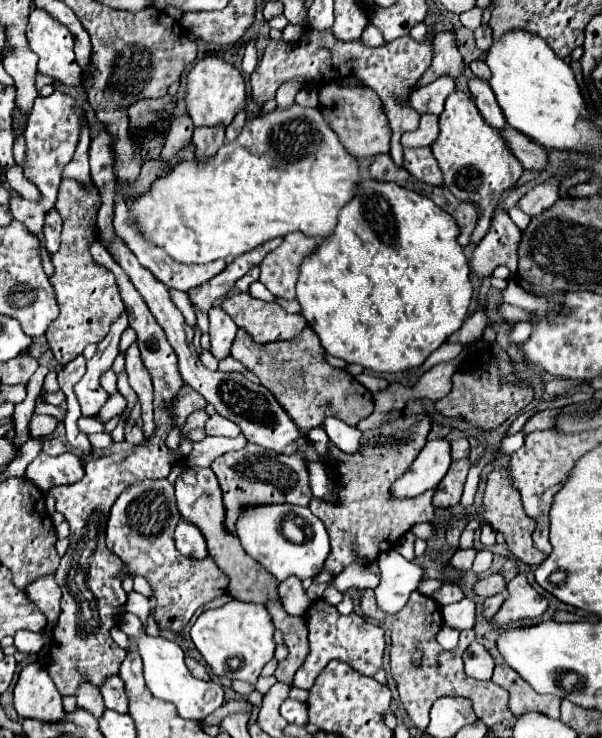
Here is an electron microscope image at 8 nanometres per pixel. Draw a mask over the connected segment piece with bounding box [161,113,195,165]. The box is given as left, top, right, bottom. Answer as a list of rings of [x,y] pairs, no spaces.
[[[185,113],[181,117],[177,117],[169,129],[169,135],[167,135],[167,143],[161,151],[161,159],[165,165],[171,163],[173,157],[177,157],[177,153],[183,149],[183,147],[189,147],[191,145],[191,137],[193,137],[193,121],[191,117]]]

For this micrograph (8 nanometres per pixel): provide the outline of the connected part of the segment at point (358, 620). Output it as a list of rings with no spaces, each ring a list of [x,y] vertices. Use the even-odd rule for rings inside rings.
[[[317,599],[311,603],[311,607],[305,613],[305,625],[309,629],[309,645],[311,645],[311,653],[305,659],[305,663],[299,667],[299,671],[295,673],[295,681],[293,685],[299,689],[309,691],[317,679],[317,675],[321,673],[321,669],[341,657],[341,661],[349,661],[349,665],[353,665],[361,675],[365,677],[373,677],[381,667],[383,667],[383,649],[385,649],[385,639],[383,639],[383,629],[375,623],[365,621],[361,615],[357,613],[349,613],[349,615],[341,615],[335,605],[325,603],[325,599]]]

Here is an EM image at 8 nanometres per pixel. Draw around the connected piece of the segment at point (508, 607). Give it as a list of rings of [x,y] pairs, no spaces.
[[[523,573],[507,583],[507,599],[501,609],[491,617],[493,627],[507,627],[521,619],[541,617],[547,611],[547,599],[539,595]]]

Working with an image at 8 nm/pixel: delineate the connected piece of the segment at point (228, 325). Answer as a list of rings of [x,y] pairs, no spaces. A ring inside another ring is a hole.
[[[211,307],[209,309],[209,335],[211,335],[211,353],[215,359],[225,359],[231,355],[231,345],[237,335],[237,325],[221,307]]]

